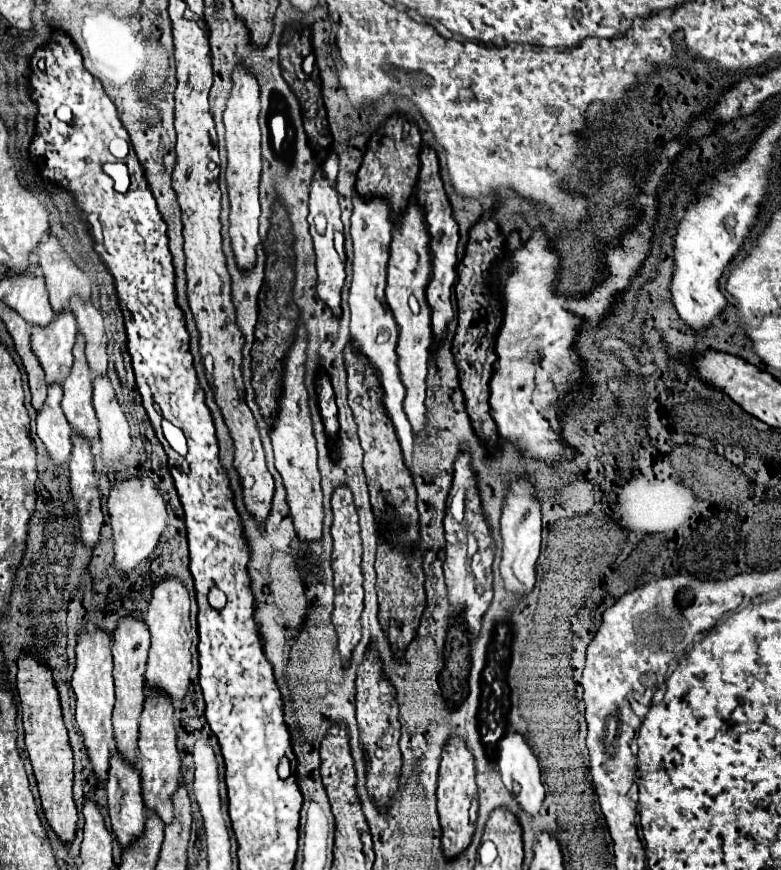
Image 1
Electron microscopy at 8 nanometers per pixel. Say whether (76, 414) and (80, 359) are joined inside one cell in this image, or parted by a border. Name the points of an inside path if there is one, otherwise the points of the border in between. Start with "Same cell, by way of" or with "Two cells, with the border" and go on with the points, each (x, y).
Same cell, by way of (72, 413)

